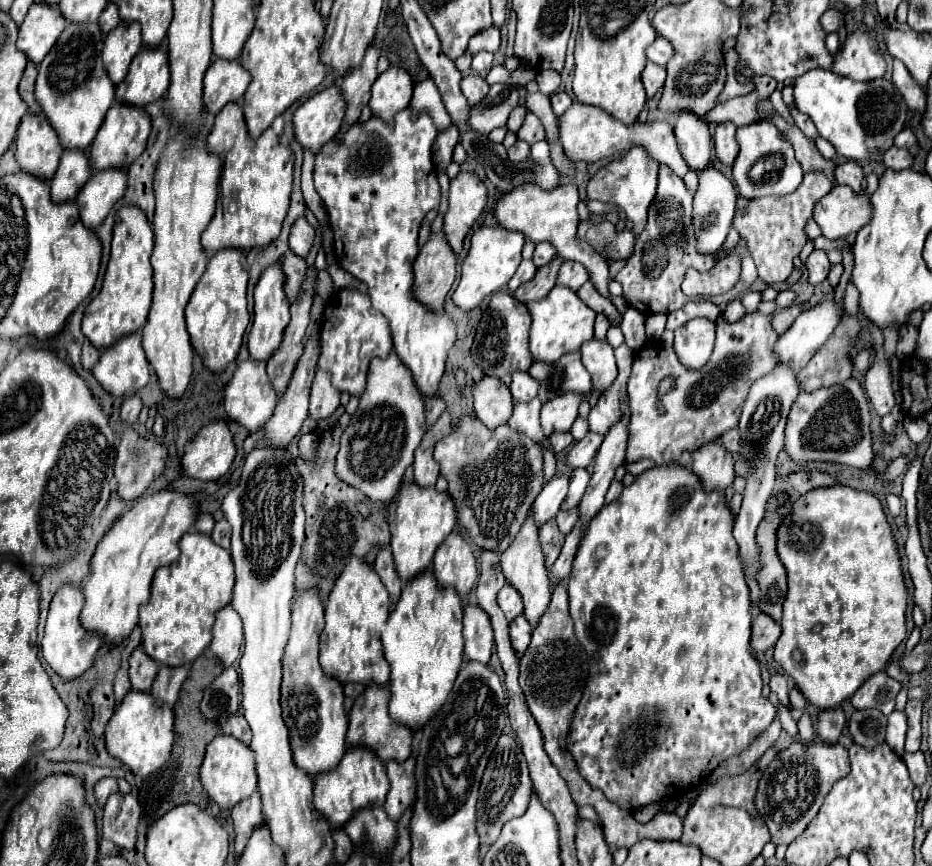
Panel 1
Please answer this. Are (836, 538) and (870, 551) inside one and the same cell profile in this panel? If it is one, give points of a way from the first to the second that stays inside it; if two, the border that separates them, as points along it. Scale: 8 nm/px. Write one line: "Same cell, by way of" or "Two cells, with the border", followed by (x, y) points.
Same cell, by way of (852, 546)

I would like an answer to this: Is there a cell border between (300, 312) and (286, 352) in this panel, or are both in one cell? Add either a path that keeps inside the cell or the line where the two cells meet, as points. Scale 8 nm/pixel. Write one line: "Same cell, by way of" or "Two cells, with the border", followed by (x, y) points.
Same cell, by way of (289, 337)

